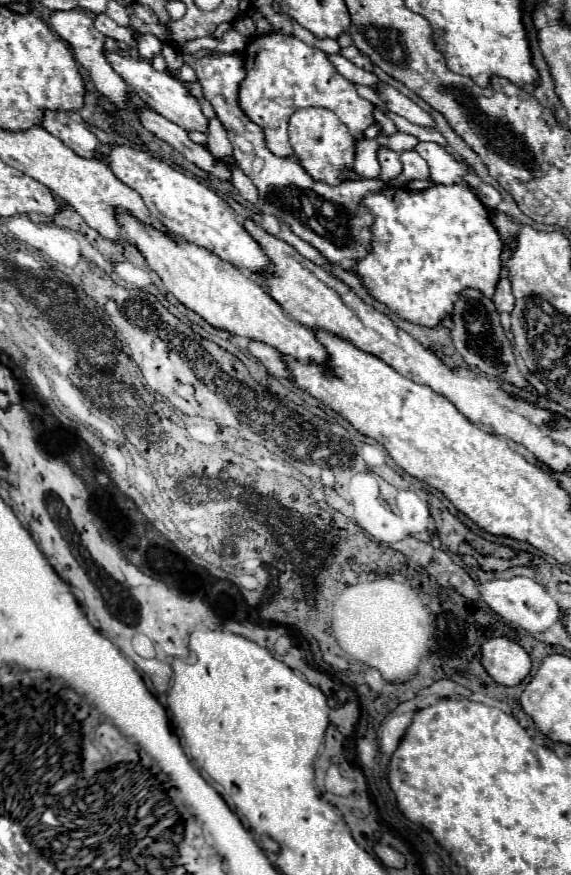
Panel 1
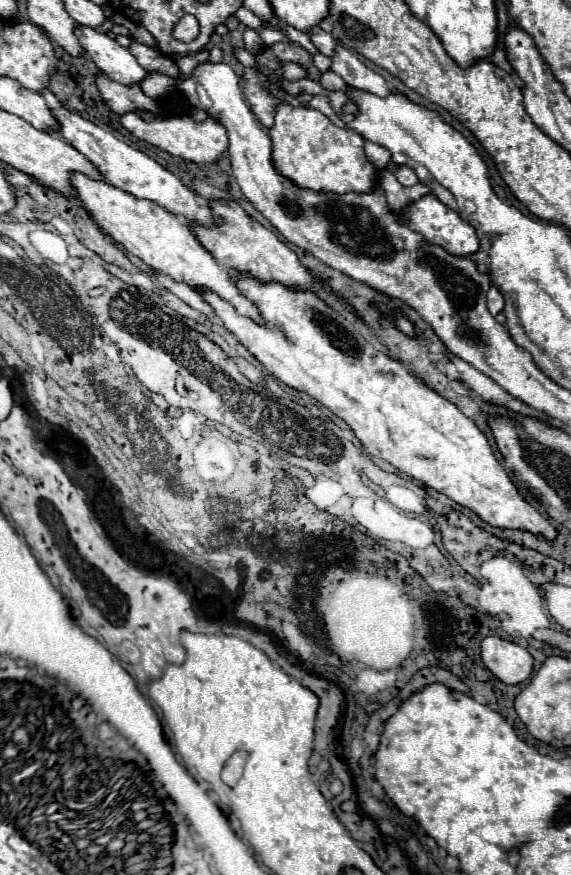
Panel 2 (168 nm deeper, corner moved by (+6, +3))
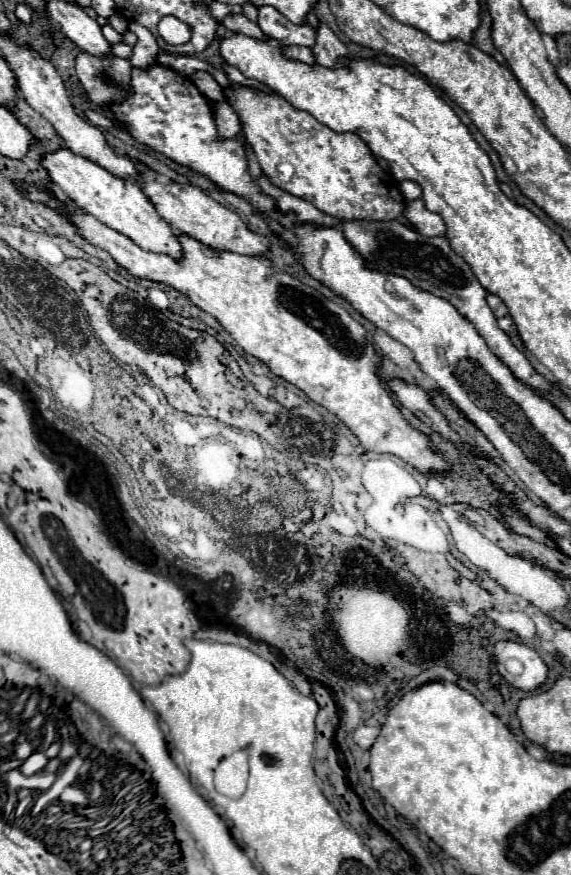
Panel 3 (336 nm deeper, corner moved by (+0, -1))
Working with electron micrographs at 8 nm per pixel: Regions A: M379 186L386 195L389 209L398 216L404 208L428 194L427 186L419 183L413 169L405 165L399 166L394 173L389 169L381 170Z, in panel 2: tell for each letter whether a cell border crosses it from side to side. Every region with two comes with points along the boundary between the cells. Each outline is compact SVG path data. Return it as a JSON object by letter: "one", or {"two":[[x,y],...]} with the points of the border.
{"A":{"two":[[394,173],[394,176],[403,185],[408,186],[418,183]]}}

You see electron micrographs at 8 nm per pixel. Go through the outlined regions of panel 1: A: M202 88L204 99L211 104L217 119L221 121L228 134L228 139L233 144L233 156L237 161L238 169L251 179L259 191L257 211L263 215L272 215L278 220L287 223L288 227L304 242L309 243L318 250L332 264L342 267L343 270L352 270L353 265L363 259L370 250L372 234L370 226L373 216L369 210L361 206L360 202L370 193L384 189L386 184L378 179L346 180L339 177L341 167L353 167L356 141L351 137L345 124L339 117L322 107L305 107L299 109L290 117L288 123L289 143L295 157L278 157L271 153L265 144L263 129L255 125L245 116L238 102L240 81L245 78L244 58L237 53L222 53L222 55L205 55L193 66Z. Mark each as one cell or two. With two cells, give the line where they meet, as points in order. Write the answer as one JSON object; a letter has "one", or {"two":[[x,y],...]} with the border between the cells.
{"A":{"two":[[296,157],[297,162],[312,178],[330,184],[342,181]]}}

